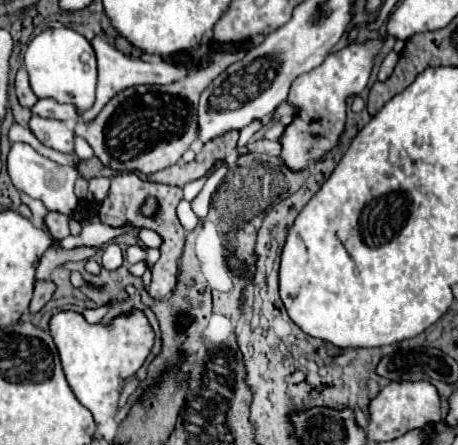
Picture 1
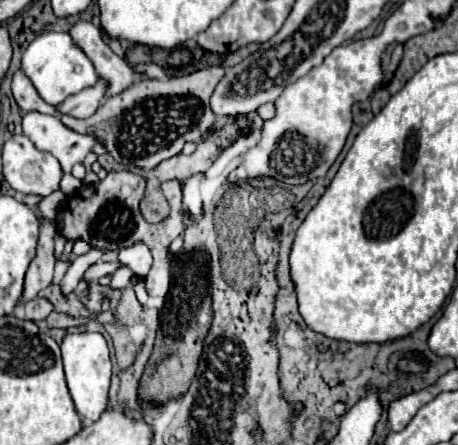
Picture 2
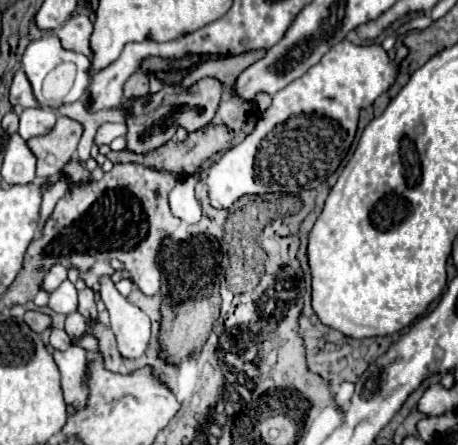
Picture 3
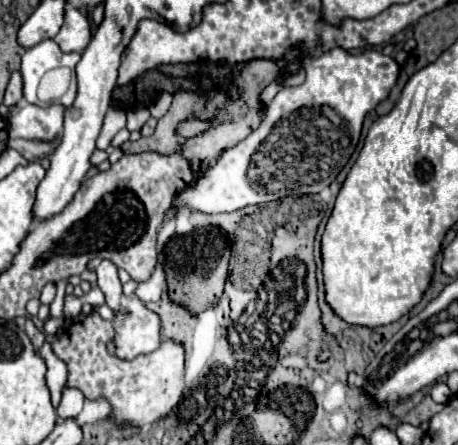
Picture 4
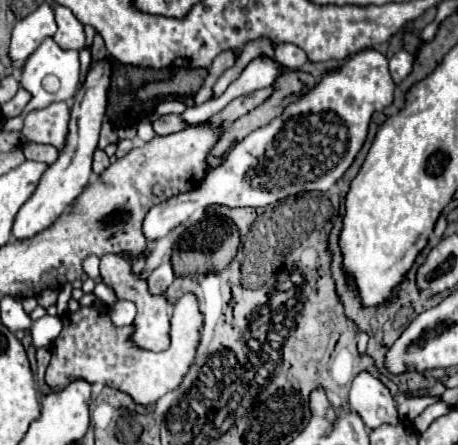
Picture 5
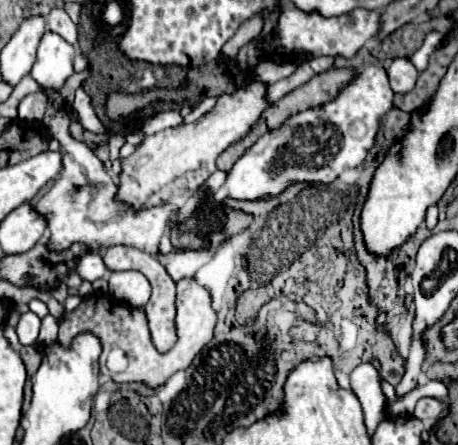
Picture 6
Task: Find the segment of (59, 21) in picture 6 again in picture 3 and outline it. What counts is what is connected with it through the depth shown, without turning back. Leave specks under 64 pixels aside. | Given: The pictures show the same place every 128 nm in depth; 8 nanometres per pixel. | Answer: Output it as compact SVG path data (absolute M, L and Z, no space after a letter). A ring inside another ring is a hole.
M72 14L62 28L58 28L58 38L66 50L80 52L88 58L92 58L92 48L90 48L90 36L94 32L92 22L88 16L82 14Z

